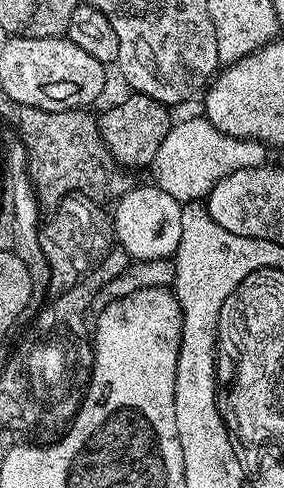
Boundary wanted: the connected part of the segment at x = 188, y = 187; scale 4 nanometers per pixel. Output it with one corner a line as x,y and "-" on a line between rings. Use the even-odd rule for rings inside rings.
198,116
172,124
151,166
154,184
183,205
202,200
217,182
234,171
252,169
264,164
267,159
267,149
262,142
227,136
213,127
204,116

